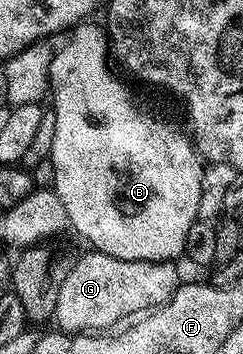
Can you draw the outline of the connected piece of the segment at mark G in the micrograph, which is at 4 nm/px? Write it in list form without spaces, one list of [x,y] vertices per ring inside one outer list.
[[[89,250],[86,256],[78,255],[74,259],[71,274],[67,274],[67,278],[59,290],[59,302],[55,317],[56,327],[60,331],[70,334],[101,334],[120,325],[122,323],[120,320],[124,316],[133,318],[138,314],[145,314],[150,310],[160,308],[172,298],[173,293],[179,287],[177,266],[176,263],[167,260],[120,260],[111,258],[111,254],[103,254],[96,250]]]

